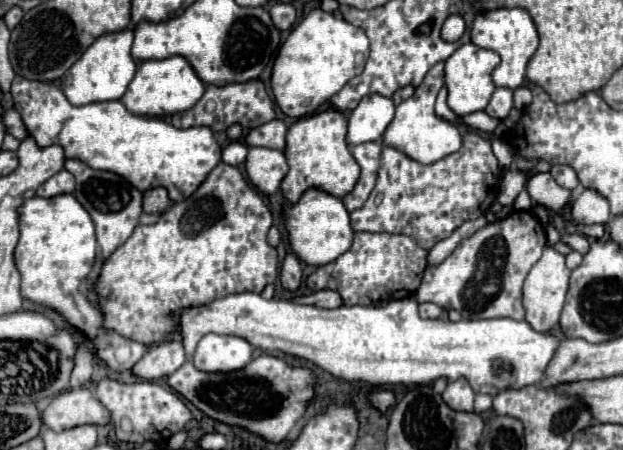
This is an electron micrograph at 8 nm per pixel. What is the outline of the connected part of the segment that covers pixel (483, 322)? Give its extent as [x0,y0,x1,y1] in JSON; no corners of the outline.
[180,293,558,395]

